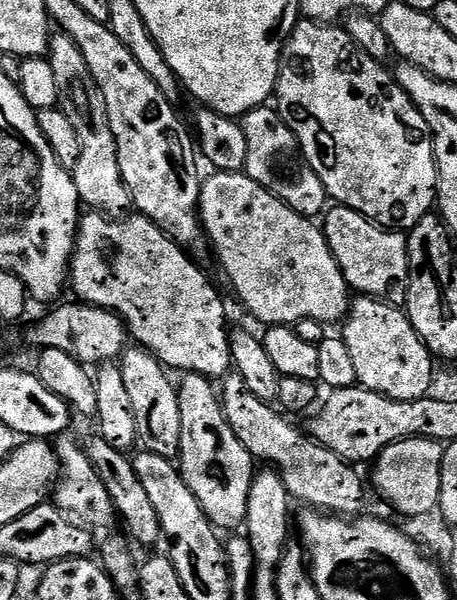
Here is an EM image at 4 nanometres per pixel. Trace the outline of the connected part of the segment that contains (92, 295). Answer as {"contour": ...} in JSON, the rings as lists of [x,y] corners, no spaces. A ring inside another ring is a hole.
{"contour":[[[85,212],[80,215],[77,224],[77,241],[73,243],[73,261],[71,263],[71,290],[78,294],[82,303],[90,306],[97,306],[101,310],[111,310],[122,322],[125,323],[128,333],[131,335],[138,347],[144,348],[149,353],[154,354],[170,371],[181,370],[185,374],[202,374],[203,377],[210,380],[224,379],[225,375],[230,373],[231,359],[229,357],[229,336],[230,331],[225,330],[225,302],[217,295],[215,287],[209,283],[209,278],[188,258],[186,251],[178,243],[174,242],[168,234],[165,234],[150,218],[144,214],[136,212],[122,217],[120,220],[114,220],[100,212]]]}

